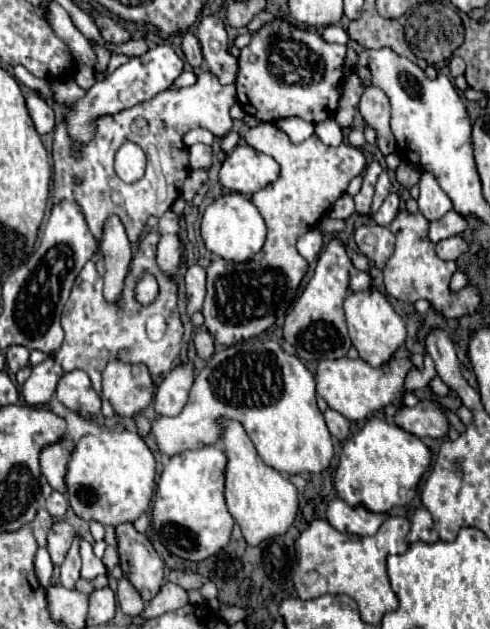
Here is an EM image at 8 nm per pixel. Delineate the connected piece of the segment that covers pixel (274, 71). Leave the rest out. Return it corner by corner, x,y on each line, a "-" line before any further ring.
276,16
254,32
250,44
240,50
238,104
260,122
276,122
288,116
298,116
312,124
330,120
344,90
344,60
344,44
330,44
316,30
294,26

